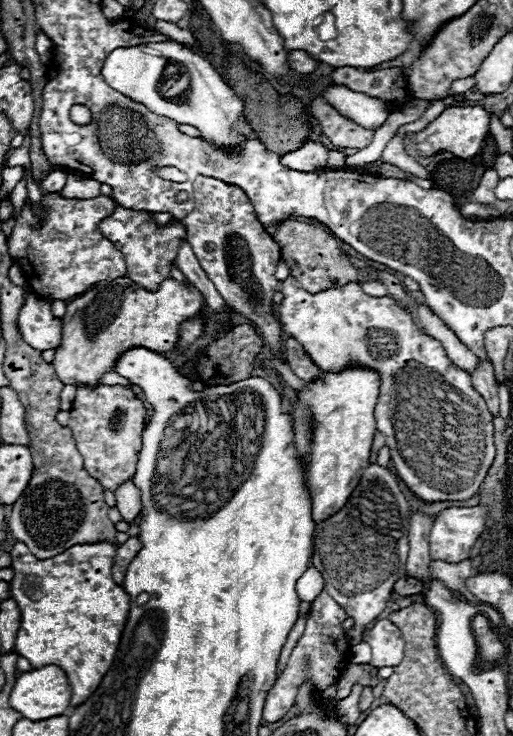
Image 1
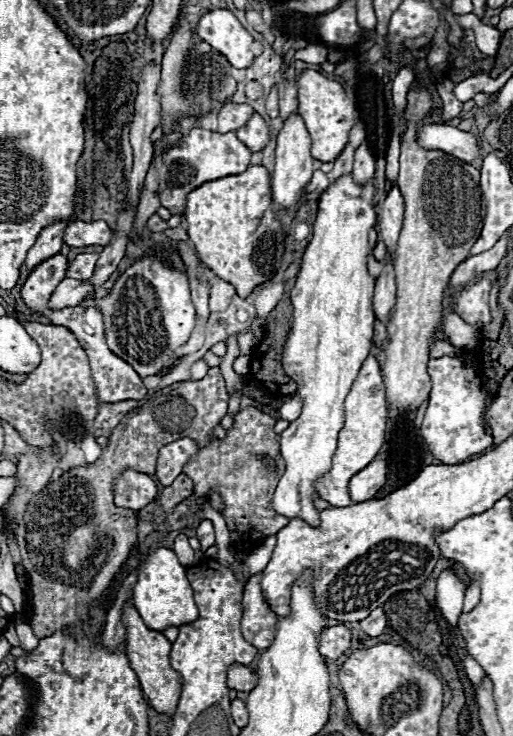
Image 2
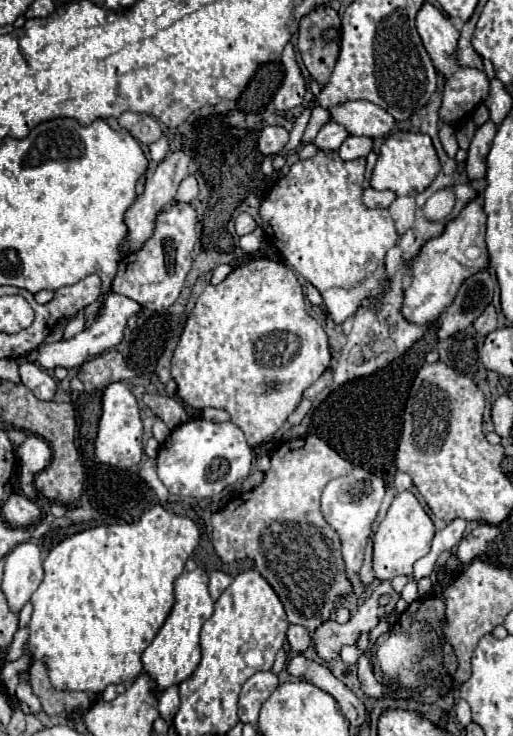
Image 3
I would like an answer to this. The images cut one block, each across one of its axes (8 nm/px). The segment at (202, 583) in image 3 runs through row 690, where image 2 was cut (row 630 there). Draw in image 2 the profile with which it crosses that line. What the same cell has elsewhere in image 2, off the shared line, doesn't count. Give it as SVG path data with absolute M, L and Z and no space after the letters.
M156 548L136 568L138 580L132 588L132 604L138 608L144 624L150 630L164 632L170 626L182 626L198 618L198 608L192 598L192 588L186 580L186 568L180 566L176 554L168 548Z

